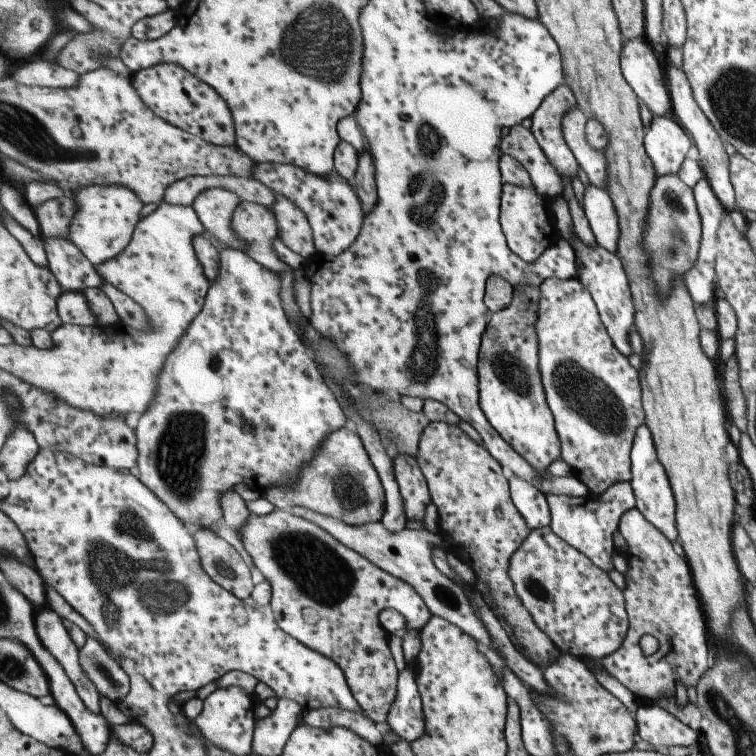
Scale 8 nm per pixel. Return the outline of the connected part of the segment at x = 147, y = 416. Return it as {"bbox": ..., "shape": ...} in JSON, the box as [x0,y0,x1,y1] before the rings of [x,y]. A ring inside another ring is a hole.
{"bbox":[136,247,348,529],"shape":[[[229,247],[222,250],[221,276],[217,276],[217,280],[209,287],[204,310],[193,320],[192,326],[188,328],[184,338],[177,344],[176,350],[168,356],[168,362],[159,376],[160,388],[156,400],[153,400],[149,411],[141,415],[138,420],[136,430],[140,450],[138,459],[140,479],[149,488],[152,488],[153,492],[156,492],[157,496],[164,500],[165,504],[168,504],[169,508],[182,521],[192,523],[198,529],[207,529],[207,526],[223,518],[221,498],[225,492],[235,491],[238,484],[246,484],[253,489],[262,491],[267,488],[291,488],[293,484],[297,484],[301,470],[305,468],[305,464],[309,464],[315,458],[317,450],[322,447],[328,436],[347,427],[348,419],[341,404],[337,402],[335,394],[321,375],[309,348],[301,340],[286,315],[284,301],[281,298],[281,288],[283,287],[284,277],[281,276],[281,272],[273,272],[271,268],[265,268],[265,265],[259,264],[246,252]]]}

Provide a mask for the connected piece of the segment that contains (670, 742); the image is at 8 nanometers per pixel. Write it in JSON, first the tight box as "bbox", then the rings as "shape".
{"bbox":[635,703,701,753],"shape":[[[639,703],[635,716],[638,738],[655,746],[660,753],[671,746],[693,748],[695,744],[701,744],[701,735],[698,732],[687,728],[660,705]]]}

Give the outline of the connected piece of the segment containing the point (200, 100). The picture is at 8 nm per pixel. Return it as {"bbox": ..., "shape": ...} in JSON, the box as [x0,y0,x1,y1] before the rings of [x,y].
{"bbox":[131,64,237,147],"shape":[[[158,64],[134,73],[131,79],[145,104],[173,126],[219,146],[234,147],[237,144],[235,122],[229,104],[213,86],[209,86],[189,70],[175,64]]]}

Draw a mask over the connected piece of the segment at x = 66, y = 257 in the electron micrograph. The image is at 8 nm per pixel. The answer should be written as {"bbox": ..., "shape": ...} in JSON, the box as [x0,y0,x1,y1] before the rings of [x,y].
{"bbox":[44,237,106,292],"shape":[[[44,237],[46,251],[48,252],[49,266],[61,282],[63,290],[67,292],[85,292],[91,286],[103,286],[106,280],[99,276],[95,265],[85,256],[84,252],[70,240],[70,238]]]}

